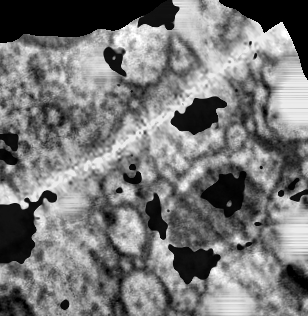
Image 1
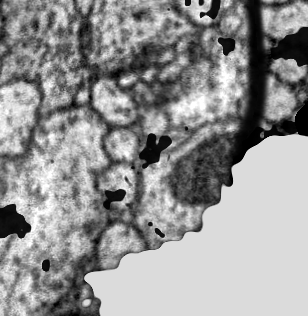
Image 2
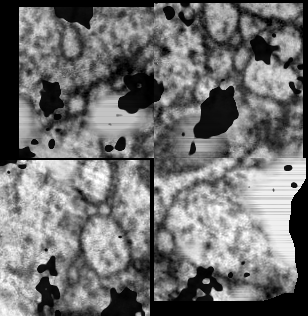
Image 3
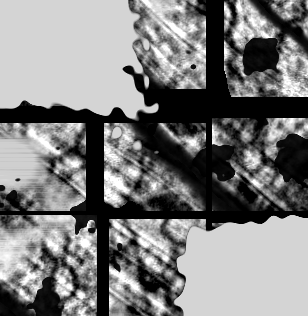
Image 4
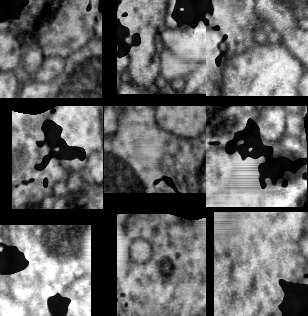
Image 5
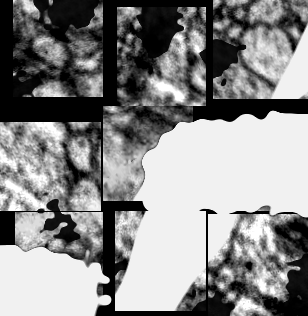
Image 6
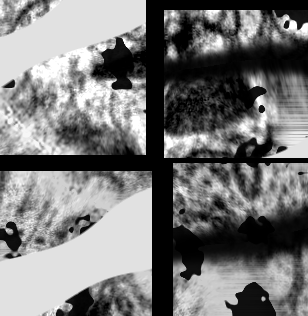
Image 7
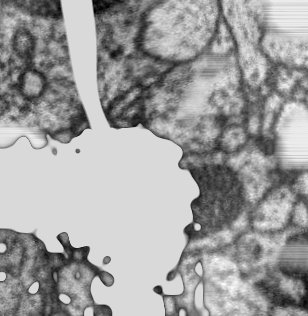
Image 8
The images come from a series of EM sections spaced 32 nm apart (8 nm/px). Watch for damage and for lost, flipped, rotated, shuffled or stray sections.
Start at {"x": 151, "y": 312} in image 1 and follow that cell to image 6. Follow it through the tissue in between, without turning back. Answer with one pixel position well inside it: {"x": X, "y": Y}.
{"x": 128, "y": 228}

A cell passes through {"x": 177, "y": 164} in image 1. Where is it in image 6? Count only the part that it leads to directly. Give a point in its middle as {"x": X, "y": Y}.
{"x": 164, "y": 81}

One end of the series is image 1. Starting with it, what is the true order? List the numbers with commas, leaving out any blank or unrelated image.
1, 8, 4, 3, 2, 7, 5, 6

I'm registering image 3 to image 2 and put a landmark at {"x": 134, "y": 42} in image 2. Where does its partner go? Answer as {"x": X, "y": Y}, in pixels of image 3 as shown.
{"x": 122, "y": 42}

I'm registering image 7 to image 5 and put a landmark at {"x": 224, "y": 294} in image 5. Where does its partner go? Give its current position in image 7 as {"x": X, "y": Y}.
{"x": 21, "y": 206}

